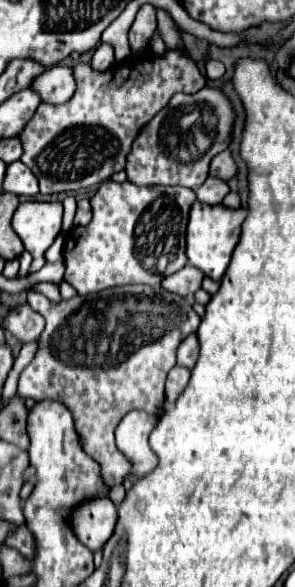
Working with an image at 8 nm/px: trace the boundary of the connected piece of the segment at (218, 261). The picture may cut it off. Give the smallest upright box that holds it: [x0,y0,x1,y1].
[186,201,246,281]

